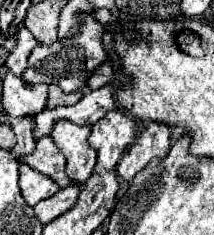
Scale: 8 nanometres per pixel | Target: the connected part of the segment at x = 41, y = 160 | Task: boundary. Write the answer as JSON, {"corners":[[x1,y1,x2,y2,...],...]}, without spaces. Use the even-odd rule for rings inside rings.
{"corners":[[41,138,41,142,37,142,37,148,31,154,31,158,23,158,23,162,29,164,33,170,55,180,61,188,73,186,73,180,65,172,65,156,57,150,57,146,53,144,51,138]]}

